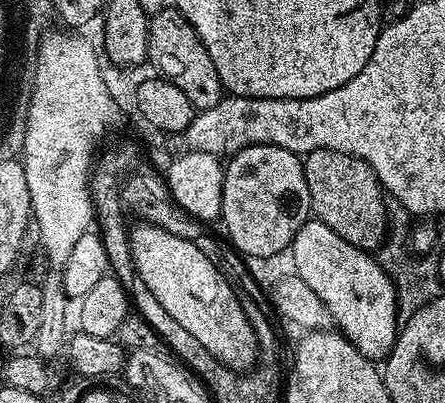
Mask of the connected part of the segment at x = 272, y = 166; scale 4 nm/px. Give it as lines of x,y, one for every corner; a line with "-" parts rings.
251,145
233,153
224,170
220,217
232,245
245,258
283,254
312,212
303,160
273,145

